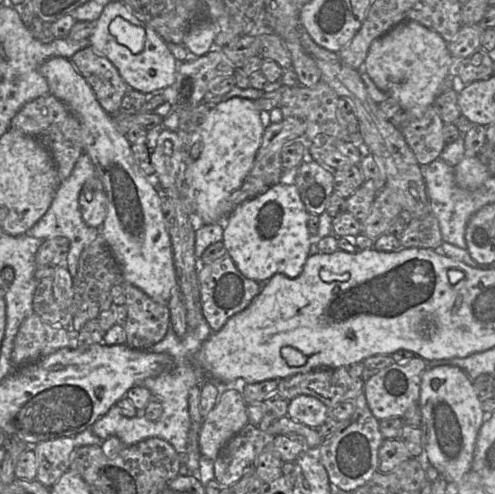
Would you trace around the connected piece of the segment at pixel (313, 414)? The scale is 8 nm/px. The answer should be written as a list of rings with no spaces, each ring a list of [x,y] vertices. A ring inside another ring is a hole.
[[[299,395],[288,402],[288,416],[294,421],[318,429],[328,415],[328,408],[309,395]]]

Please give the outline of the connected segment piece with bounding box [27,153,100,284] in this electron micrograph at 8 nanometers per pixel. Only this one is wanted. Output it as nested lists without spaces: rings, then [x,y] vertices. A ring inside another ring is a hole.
[[[83,153],[75,163],[71,174],[61,181],[47,212],[27,232],[27,234],[41,240],[57,236],[63,236],[69,240],[70,245],[66,265],[73,278],[73,284],[74,277],[77,275],[78,262],[82,251],[89,246],[100,232],[100,229],[90,227],[83,221],[79,205],[80,191],[84,183],[95,175],[96,171],[93,162],[88,154]]]

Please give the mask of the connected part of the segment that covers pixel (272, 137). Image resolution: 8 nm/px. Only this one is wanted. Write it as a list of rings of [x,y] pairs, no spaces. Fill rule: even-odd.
[[[296,117],[284,118],[281,122],[270,123],[264,130],[260,148],[256,154],[254,165],[249,175],[263,180],[265,189],[281,182],[283,168],[281,164],[281,153],[283,148],[290,142],[301,137],[305,131],[304,122]]]

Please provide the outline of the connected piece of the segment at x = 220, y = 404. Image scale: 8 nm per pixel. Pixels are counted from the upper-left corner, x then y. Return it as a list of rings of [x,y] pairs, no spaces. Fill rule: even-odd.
[[[236,389],[224,390],[214,408],[203,418],[199,431],[201,455],[214,461],[227,442],[249,423],[246,403]]]

